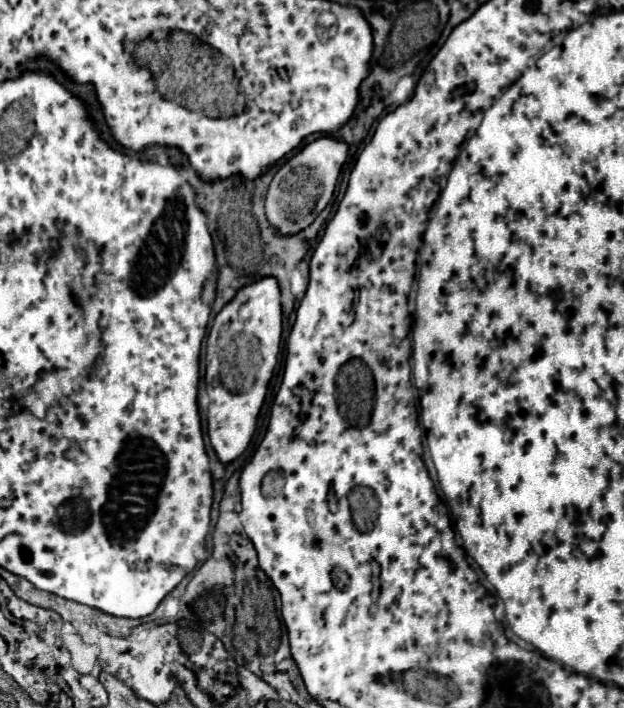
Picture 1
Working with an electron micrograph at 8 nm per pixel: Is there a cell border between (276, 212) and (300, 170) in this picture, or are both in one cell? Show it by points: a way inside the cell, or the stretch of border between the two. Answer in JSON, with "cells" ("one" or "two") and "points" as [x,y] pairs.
{"cells":"one","points":[[294,192]]}

